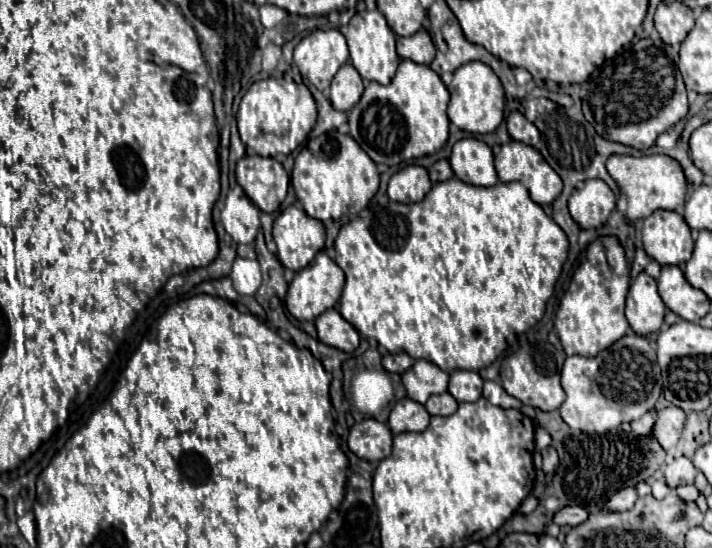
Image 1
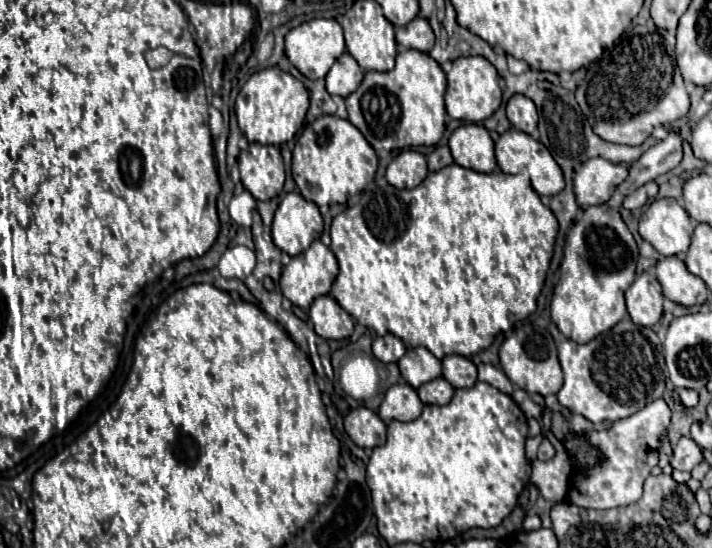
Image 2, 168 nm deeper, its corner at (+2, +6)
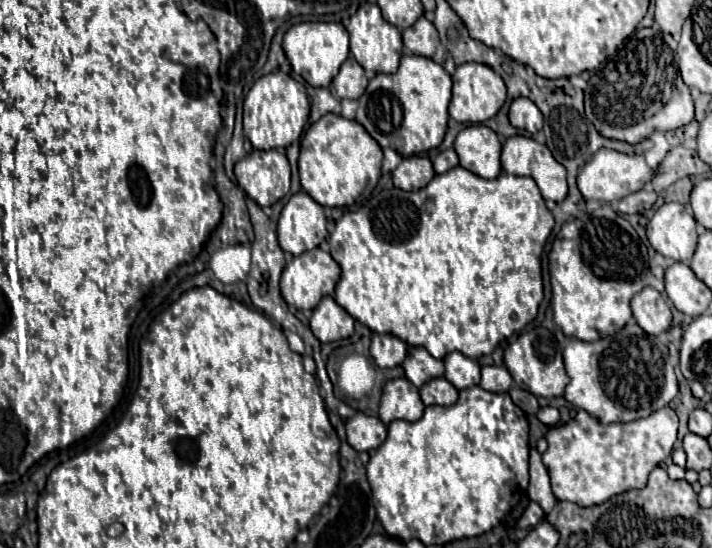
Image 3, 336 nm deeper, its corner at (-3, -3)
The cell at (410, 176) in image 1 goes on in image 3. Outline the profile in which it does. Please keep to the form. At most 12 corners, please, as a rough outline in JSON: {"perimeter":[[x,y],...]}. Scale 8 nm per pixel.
{"perimeter":[[425,155],[405,157],[393,171],[399,189],[421,189],[435,171]]}

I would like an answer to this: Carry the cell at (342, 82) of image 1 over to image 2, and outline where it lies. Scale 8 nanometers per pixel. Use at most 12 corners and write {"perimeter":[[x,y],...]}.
{"perimeter":[[348,52],[326,74],[326,90],[346,98],[360,86],[364,72]]}

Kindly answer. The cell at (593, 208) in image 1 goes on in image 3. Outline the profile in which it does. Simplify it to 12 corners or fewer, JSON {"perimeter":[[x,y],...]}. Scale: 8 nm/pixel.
{"perimeter":[[599,149],[579,171],[585,199],[617,201],[657,169],[643,155]]}

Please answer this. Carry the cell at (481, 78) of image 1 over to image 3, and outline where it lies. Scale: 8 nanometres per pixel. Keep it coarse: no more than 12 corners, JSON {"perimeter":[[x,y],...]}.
{"perimeter":[[483,63],[453,73],[449,115],[483,123],[505,103],[503,79]]}

